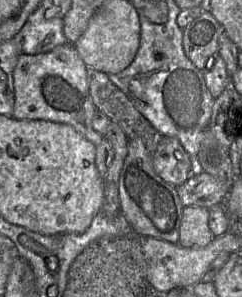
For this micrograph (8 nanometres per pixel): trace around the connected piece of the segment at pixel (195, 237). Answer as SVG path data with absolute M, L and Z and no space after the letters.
M184 206L178 245L184 248L207 246L215 237L209 228L209 210L201 206Z

